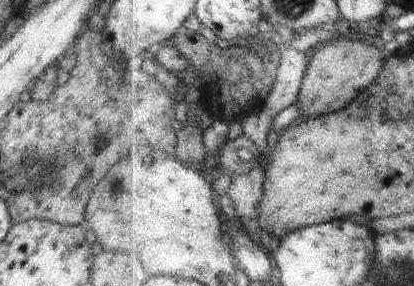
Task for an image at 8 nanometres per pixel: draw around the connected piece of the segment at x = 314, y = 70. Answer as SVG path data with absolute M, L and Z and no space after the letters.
M331 39L311 57L310 69L304 79L299 105L304 118L318 118L346 109L361 93L364 93L382 73L386 65L386 53L374 45L360 40Z

